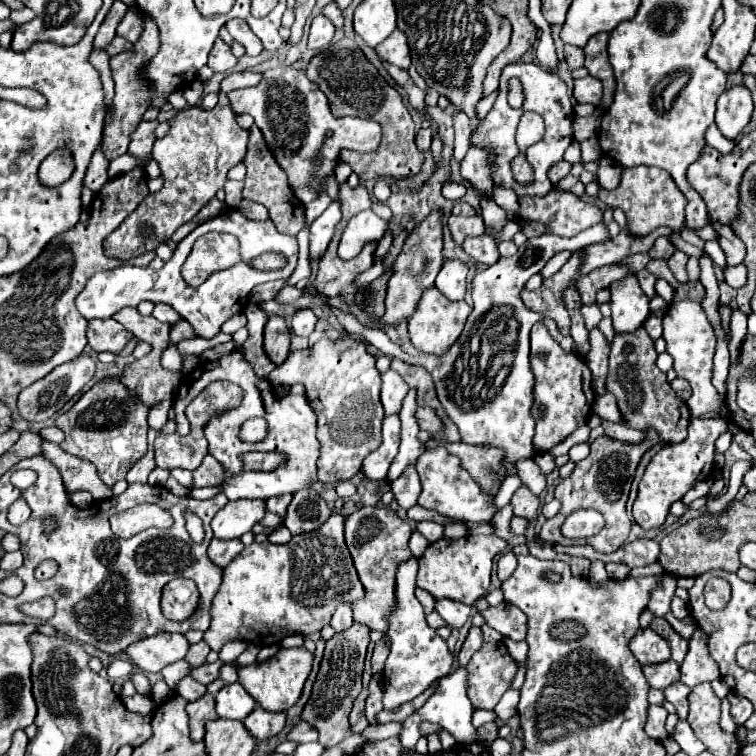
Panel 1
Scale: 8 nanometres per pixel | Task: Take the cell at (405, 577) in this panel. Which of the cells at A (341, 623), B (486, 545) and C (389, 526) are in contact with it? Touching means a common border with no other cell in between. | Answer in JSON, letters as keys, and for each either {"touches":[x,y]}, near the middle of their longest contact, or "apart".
{"A":"apart","B":{"touches":[417,572]},"C":{"touches":[394,593]}}

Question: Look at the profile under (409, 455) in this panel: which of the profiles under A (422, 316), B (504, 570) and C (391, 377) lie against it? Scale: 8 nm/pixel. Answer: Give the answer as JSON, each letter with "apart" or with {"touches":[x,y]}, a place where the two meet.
{"A":"apart","B":"apart","C":{"touches":[402,401]}}

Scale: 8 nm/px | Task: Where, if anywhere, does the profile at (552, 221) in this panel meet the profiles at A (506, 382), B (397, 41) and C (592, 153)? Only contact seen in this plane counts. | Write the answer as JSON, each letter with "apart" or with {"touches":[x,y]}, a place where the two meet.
{"A":{"touches":[575,235]},"B":"apart","C":"apart"}

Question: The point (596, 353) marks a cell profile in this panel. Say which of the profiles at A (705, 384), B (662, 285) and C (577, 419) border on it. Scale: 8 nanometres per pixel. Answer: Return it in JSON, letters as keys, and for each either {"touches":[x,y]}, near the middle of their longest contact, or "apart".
{"A":"apart","B":"apart","C":{"touches":[591,376]}}

